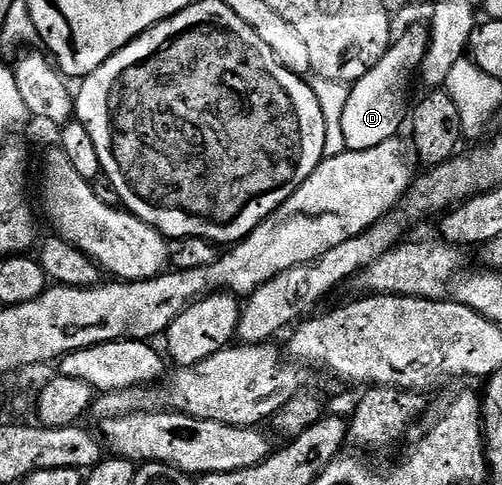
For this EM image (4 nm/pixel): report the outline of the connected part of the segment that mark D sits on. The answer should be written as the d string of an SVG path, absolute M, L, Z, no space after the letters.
M424 22L415 23L408 27L407 31L399 38L392 42L389 50L386 51L384 57L377 65L370 70L365 77L356 82L348 92L345 112L342 113L342 133L345 135L345 141L348 150L364 151L365 149L376 148L377 145L383 144L389 139L398 136L399 129L403 123L405 113L409 111L409 107L405 105L405 88L414 77L420 72L424 63L426 54L430 47L431 31L430 26Z

